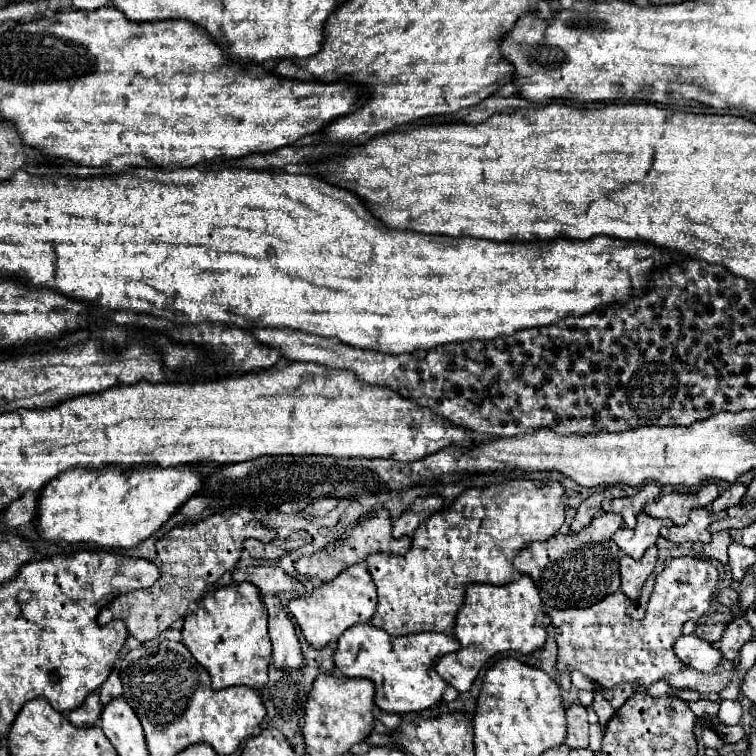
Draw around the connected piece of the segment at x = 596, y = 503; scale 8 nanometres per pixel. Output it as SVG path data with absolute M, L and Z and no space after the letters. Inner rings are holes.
M597 492L597 494L591 494L587 500L581 502L581 506L577 508L577 514L571 522L571 532L579 532L583 530L585 526L589 526L589 522L597 516L597 510L601 508L601 502L605 500L607 494L603 492Z

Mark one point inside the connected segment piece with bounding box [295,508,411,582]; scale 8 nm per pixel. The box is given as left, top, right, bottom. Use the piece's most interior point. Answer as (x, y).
(371, 534)

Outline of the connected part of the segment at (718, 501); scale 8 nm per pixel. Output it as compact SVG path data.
M733 484L729 490L725 490L721 496L715 498L711 510L717 514L717 512L721 512L721 510L727 510L727 508L739 504L741 498L745 496L745 490L747 490L747 488L745 488L743 484Z

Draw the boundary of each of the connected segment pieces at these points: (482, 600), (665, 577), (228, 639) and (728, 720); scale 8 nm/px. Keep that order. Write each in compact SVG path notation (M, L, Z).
M527 574L521 578L503 584L469 584L465 594L465 604L457 614L455 622L455 638L461 648L455 654L447 654L439 660L437 672L439 676L457 688L457 692L467 692L477 678L481 666L499 652L519 652L533 654L541 650L547 640L545 624L543 624L543 602L539 598L539 590Z
M681 556L673 558L657 576L643 622L627 616L631 601L621 592L615 592L589 608L551 612L551 622L559 630L559 634L555 634L559 646L559 672L579 670L601 688L635 684L645 690L667 674L687 670L687 666L675 656L673 644L681 636L681 628L687 620L699 620L709 610L717 580L717 568L711 562Z
M231 584L207 594L197 604L197 610L185 616L181 636L181 642L193 652L193 658L211 674L215 690L229 686L261 690L267 684L271 640L267 634L267 608L255 584Z
M721 700L721 708L717 714L717 720L723 724L739 724L743 716L741 702L739 700Z

